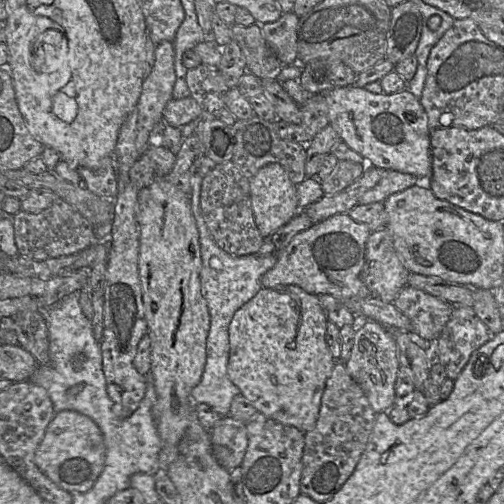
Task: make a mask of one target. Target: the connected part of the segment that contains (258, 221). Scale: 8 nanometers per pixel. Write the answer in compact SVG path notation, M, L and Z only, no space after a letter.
M277 163L262 167L249 182L255 224L263 239L267 239L299 212L296 185L291 182L285 169Z

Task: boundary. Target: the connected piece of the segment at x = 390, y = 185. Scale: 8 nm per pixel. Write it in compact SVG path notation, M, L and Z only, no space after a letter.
M388 170L385 176L370 190L366 191L358 200L358 204L384 202L388 196L403 191L415 184L419 179L411 174Z

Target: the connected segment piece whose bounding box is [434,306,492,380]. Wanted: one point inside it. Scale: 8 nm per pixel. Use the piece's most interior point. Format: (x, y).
(464, 332)

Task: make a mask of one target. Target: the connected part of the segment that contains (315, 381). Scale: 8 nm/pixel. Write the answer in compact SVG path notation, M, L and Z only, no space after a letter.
M298 286L261 288L229 324L230 380L257 412L303 433L313 430L321 397L336 360L325 340L327 314L318 296Z

